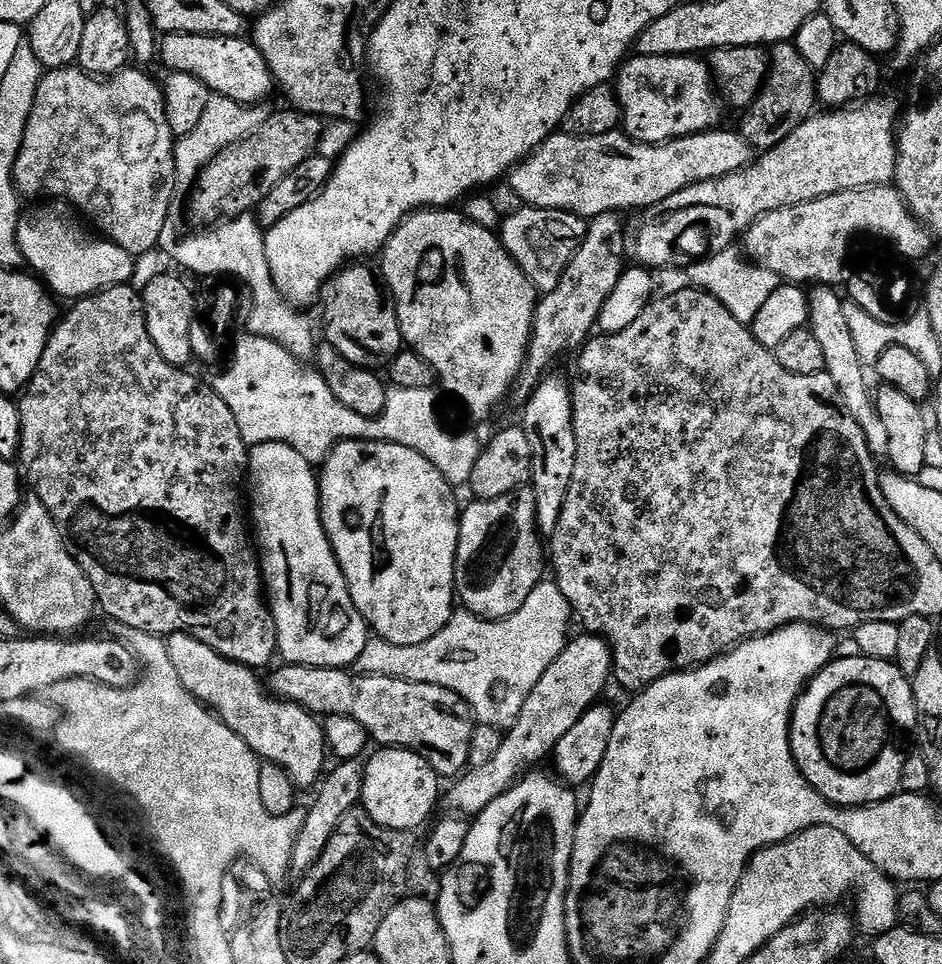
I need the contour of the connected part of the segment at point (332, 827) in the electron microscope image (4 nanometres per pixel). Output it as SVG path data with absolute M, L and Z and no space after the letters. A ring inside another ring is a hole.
M341 760L337 768L327 773L315 789L316 797L312 805L304 812L302 830L298 830L298 838L294 842L294 850L290 854L290 872L296 878L302 878L314 866L326 850L327 843L338 830L338 824L346 817L351 808L361 803L360 795L364 785L364 764L360 760Z

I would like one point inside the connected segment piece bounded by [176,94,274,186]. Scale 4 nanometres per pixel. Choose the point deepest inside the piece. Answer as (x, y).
(226, 122)

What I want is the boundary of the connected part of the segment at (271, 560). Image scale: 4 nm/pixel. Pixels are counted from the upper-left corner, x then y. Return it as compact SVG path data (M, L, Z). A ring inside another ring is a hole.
M257 444L248 454L246 484L249 489L252 487L250 524L262 553L262 584L276 623L276 646L285 656L283 659L290 664L315 668L347 669L355 665L370 642L370 629L363 614L356 609L344 572L336 560L336 551L324 529L317 469L289 444Z

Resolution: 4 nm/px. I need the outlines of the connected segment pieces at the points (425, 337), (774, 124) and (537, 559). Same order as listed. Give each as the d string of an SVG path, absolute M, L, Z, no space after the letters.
M429 208L412 213L407 220L397 226L394 234L385 242L380 258L379 267L382 269L382 279L388 285L392 299L396 302L396 313L405 345L432 367L441 389L444 387L450 395L457 396L478 419L486 419L503 402L504 395L507 392L509 395L513 391L516 381L519 380L524 370L524 359L528 356L528 344L532 341L532 323L538 301L537 290L530 282L530 278L526 278L518 262L514 262L514 258L504 248L504 241L493 229L478 226L478 222L464 215L463 211L448 208Z
M795 43L775 45L770 52L768 79L764 81L756 101L743 113L744 121L738 125L740 135L746 137L756 150L773 148L790 138L790 134L817 111L817 77L817 69L802 58Z
M525 486L502 498L471 501L469 508L463 509L460 517L460 537L456 551L456 596L465 609L473 616L485 620L505 620L513 616L530 598L534 586L542 583L540 576L546 572L546 548L542 543L540 529L536 526L536 495L531 487Z

